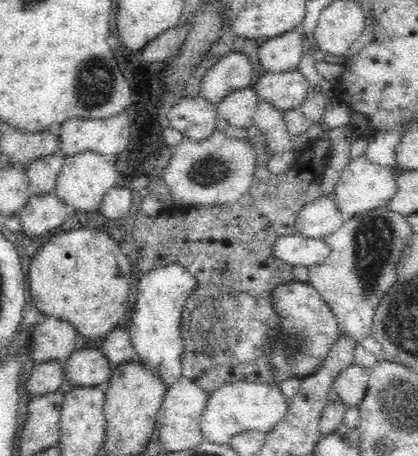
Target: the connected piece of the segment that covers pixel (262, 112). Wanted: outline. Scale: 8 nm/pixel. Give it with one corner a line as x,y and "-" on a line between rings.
259,98
253,121
264,133
272,155
280,155
280,153
292,149
291,133
284,120
284,115
285,112
276,108
274,104
270,103
270,100

